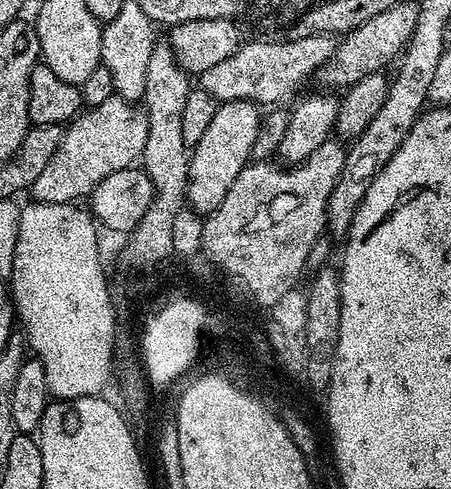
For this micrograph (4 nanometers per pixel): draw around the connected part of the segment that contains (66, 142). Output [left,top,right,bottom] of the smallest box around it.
[31,94,147,204]

